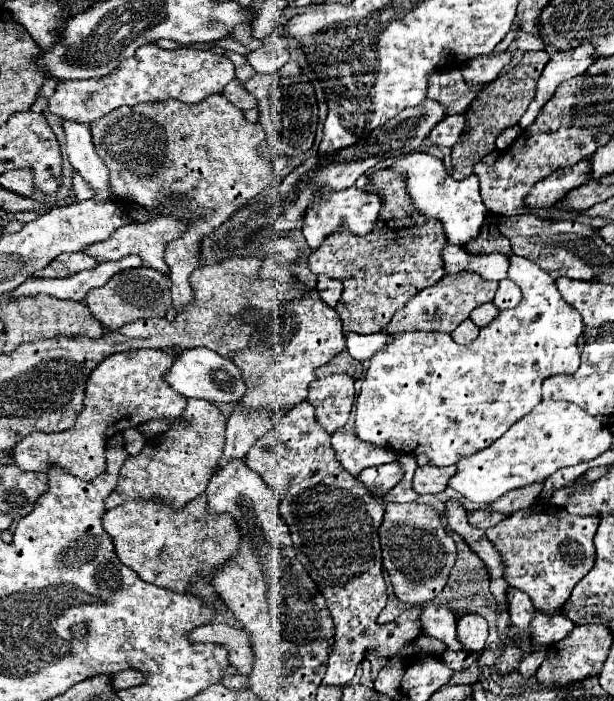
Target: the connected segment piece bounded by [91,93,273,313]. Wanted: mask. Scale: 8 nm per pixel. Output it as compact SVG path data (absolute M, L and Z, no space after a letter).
M219 93L209 95L193 105L169 99L163 103L137 103L135 107L119 107L99 121L93 121L91 135L97 155L109 169L109 189L115 195L135 201L145 209L155 209L159 203L163 203L169 215L189 219L189 229L181 239L171 241L165 251L165 263L169 265L169 277L173 281L173 307L179 313L193 301L189 275L199 267L201 241L221 223L225 223L239 209L239 205L245 205L273 181L273 163L263 161L263 157L257 153L257 147L263 145L263 127L259 123L249 123L243 117L243 111L235 109L227 97Z

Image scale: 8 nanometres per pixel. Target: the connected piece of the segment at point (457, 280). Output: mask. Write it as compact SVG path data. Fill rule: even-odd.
M461 271L459 275L445 275L437 285L423 289L423 293L417 293L403 309L395 313L391 323L387 325L387 333L405 333L405 331L441 331L441 333L453 333L459 323L463 323L469 313L481 305L493 301L497 291L497 281L485 281L477 273Z

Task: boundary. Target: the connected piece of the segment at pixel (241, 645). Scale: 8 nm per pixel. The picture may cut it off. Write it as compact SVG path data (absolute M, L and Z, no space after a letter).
M211 623L189 633L189 641L195 643L219 643L228 651L231 667L237 669L239 675L249 677L253 669L253 647L249 633L245 629L237 629L227 623Z

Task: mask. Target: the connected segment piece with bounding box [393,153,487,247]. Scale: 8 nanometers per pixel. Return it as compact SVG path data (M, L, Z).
M411 153L403 161L393 165L393 169L407 173L407 191L411 193L411 201L415 201L425 217L435 217L443 223L445 235L449 237L451 245L467 247L471 241L475 241L487 217L487 207L481 201L479 179L475 175L469 175L463 181L455 181L445 173L443 163L427 153Z

